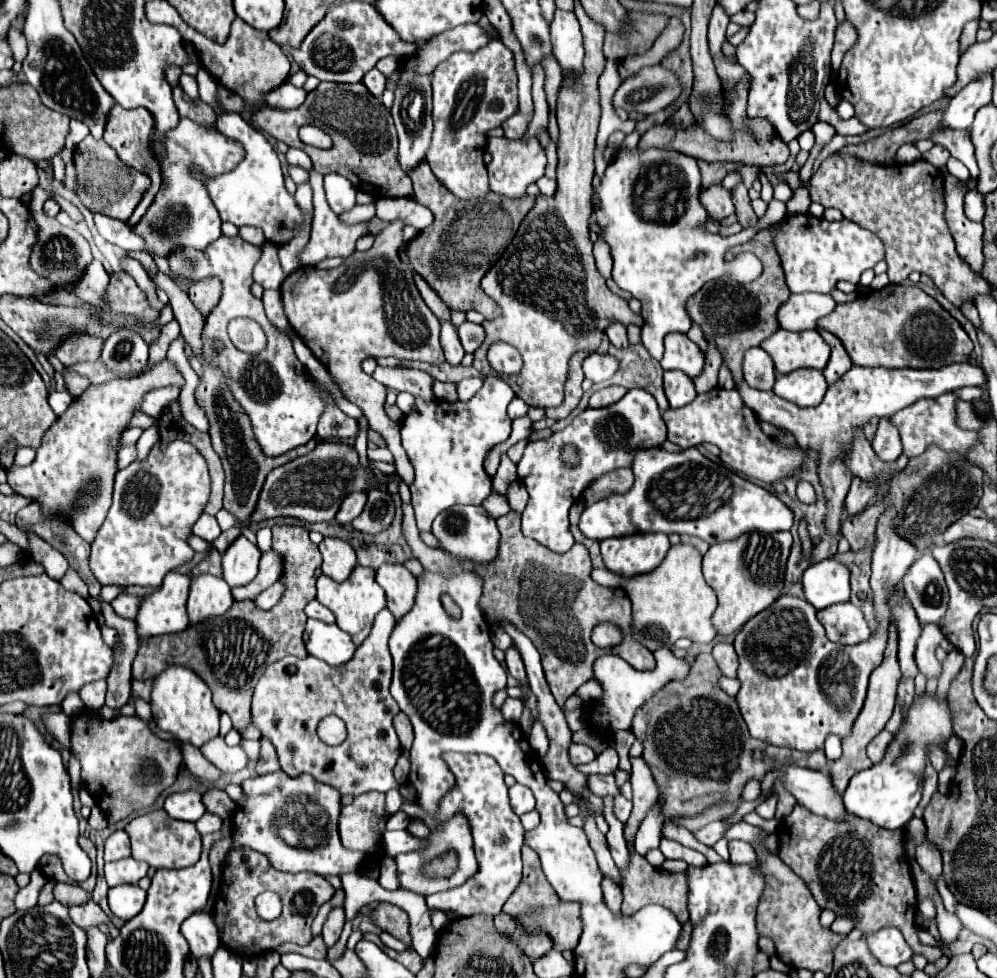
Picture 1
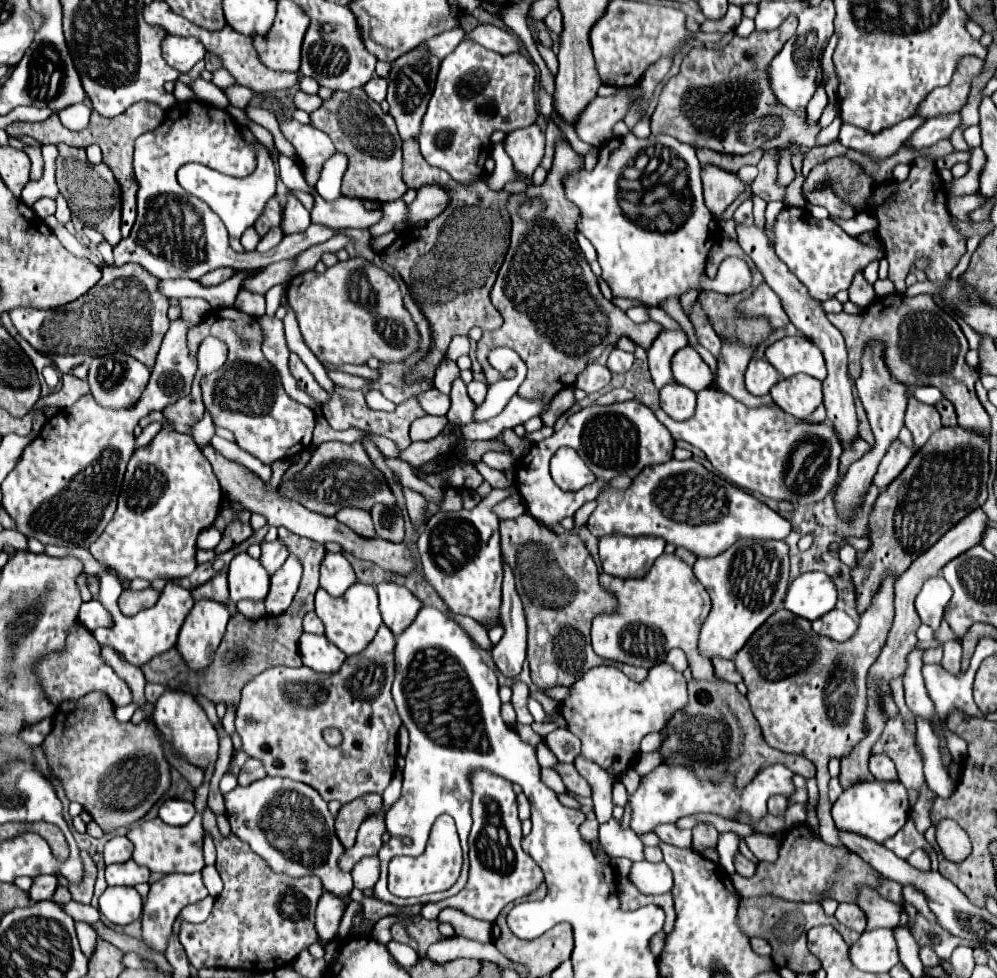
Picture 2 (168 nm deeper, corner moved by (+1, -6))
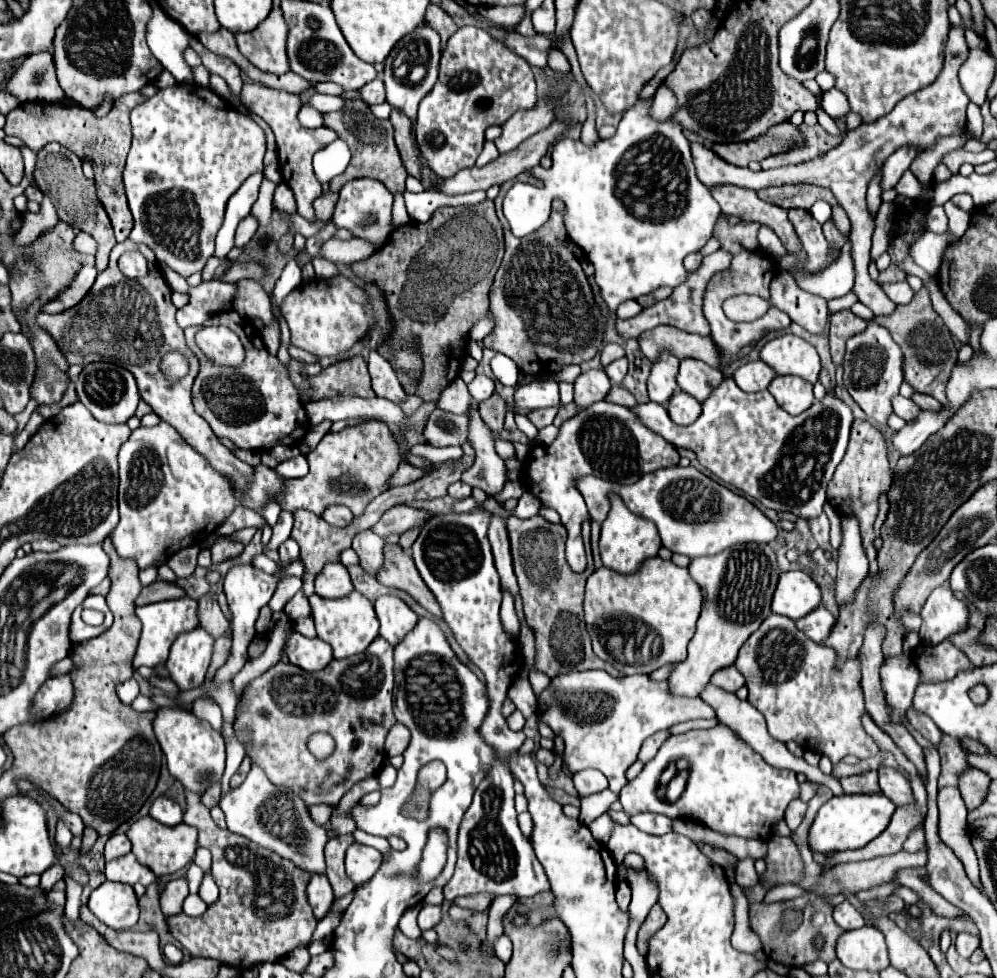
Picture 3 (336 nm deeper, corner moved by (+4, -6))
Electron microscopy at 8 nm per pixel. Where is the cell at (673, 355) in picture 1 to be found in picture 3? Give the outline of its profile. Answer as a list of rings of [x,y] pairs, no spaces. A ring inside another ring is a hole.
[[[682,360],[678,372],[678,386],[694,396],[698,402],[704,402],[714,388],[724,380],[724,374],[718,368],[712,368],[698,360]]]

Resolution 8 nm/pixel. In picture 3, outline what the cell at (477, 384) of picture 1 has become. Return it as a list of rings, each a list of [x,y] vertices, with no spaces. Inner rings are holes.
[[[480,374],[480,376],[476,376],[468,384],[468,390],[470,390],[470,394],[472,394],[472,398],[476,402],[482,402],[482,400],[486,400],[486,398],[492,396],[492,392],[494,392],[494,380],[488,378],[488,376],[484,376],[484,374]]]

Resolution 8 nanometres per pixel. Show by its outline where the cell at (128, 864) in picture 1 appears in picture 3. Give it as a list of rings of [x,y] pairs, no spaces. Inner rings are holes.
[[[132,852],[106,862],[106,878],[114,880],[114,882],[124,882],[130,886],[136,882],[140,882],[144,886],[156,882],[156,874],[150,868],[142,866]]]

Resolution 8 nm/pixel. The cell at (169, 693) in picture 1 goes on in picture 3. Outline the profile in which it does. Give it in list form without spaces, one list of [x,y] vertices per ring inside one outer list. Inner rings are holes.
[[[160,708],[154,720],[154,732],[158,742],[162,742],[162,752],[166,756],[168,772],[190,792],[204,794],[212,784],[220,782],[224,774],[224,740],[220,732],[212,730],[208,722],[198,720],[194,714],[182,708]]]

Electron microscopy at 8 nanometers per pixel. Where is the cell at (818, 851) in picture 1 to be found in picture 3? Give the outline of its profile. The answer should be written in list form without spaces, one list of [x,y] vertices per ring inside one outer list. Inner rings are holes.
[[[774,834],[768,840],[766,872],[762,878],[770,880],[772,884],[790,884],[800,880],[802,870],[804,870],[802,858],[792,838],[782,838]]]

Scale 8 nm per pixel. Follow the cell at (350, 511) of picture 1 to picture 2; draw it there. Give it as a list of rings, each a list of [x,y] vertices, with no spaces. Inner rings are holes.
[[[343,508],[341,512],[337,512],[335,516],[341,524],[349,526],[353,532],[357,532],[359,536],[365,538],[375,538],[375,530],[373,530],[373,522],[371,522],[371,514],[365,512],[363,508]]]

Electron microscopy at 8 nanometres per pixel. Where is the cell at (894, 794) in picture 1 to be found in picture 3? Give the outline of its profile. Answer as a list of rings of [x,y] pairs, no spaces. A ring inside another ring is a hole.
[[[882,792],[870,796],[868,794],[834,796],[818,810],[808,832],[808,848],[820,854],[864,848],[870,840],[874,840],[880,832],[886,830],[894,810],[896,810],[894,804]]]

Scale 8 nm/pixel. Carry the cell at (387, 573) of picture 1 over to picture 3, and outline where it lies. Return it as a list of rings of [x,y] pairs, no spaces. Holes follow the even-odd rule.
[[[380,596],[374,608],[380,620],[380,636],[392,646],[396,646],[418,622],[418,616],[398,596]]]

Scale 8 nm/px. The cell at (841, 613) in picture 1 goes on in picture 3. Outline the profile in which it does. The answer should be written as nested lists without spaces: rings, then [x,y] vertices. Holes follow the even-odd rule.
[[[818,606],[814,608],[814,612],[810,612],[810,616],[802,616],[802,620],[798,620],[796,624],[810,640],[822,642],[830,634],[834,622],[836,618],[824,606]]]

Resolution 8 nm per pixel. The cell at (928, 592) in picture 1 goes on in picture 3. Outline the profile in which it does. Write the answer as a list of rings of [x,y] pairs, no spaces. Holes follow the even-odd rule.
[[[944,584],[932,590],[922,606],[920,638],[924,644],[938,644],[944,638],[964,632],[968,628],[968,606],[958,600],[954,592]]]

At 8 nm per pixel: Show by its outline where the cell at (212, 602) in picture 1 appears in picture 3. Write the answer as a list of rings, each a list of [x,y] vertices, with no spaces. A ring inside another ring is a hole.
[[[204,628],[184,632],[174,640],[166,668],[180,692],[202,686],[210,666],[212,646],[214,638]]]

